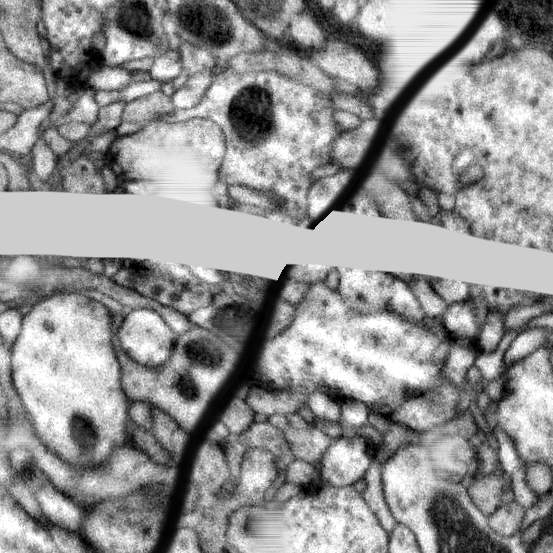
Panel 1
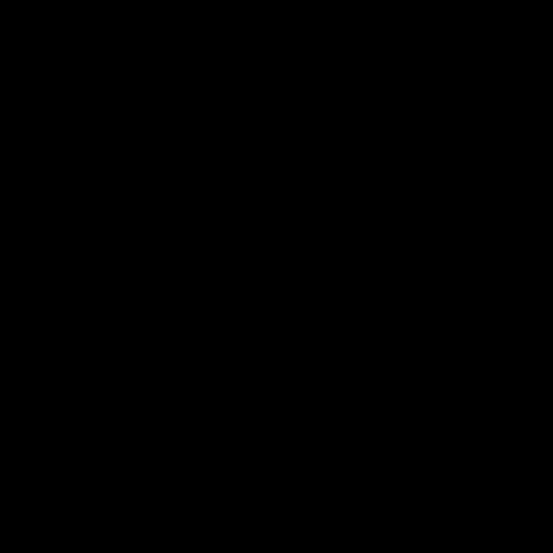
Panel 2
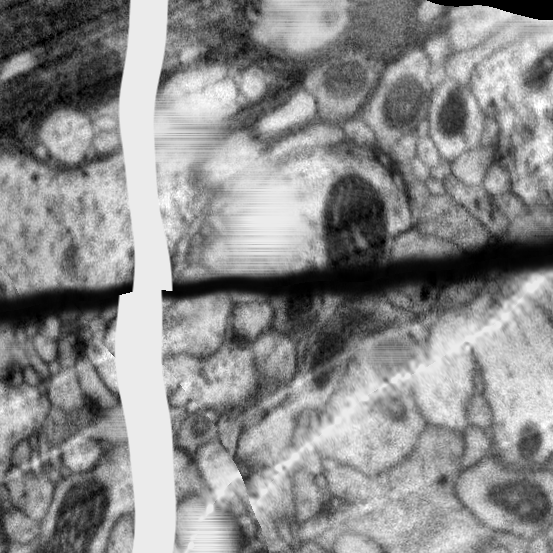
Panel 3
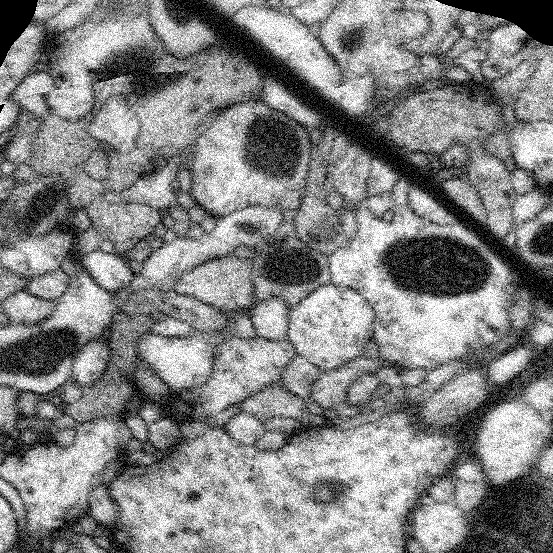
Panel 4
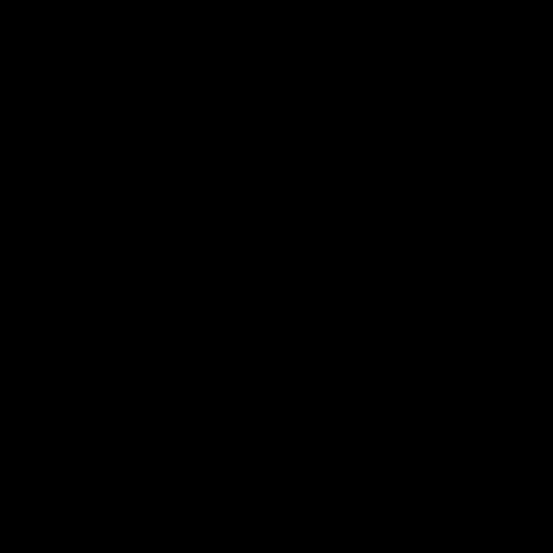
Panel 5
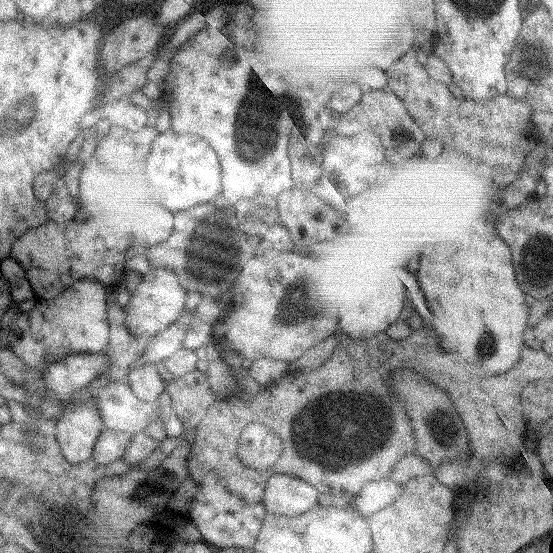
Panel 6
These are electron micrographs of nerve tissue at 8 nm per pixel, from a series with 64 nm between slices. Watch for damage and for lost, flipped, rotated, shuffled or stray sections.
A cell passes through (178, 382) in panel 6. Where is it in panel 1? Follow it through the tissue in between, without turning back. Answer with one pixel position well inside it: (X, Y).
(270, 437)

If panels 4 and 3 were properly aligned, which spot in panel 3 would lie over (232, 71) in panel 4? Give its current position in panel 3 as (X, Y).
(441, 461)

